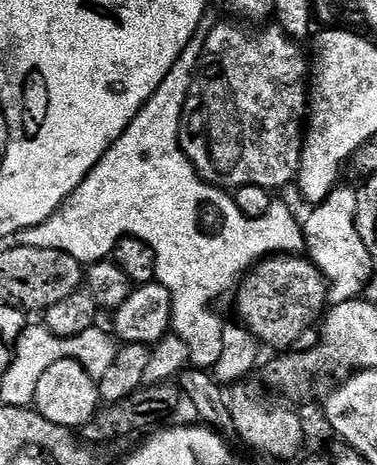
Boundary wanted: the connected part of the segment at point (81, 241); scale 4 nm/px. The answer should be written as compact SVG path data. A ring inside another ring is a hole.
M194 39L192 43L185 48L183 55L175 63L175 67L171 67L171 71L167 71L167 79L163 79L163 83L159 83L155 95L151 95L149 102L137 112L135 119L127 127L127 131L123 131L123 135L119 135L119 139L106 151L103 159L99 159L99 163L86 175L83 183L79 183L77 190L57 208L55 215L51 215L51 219L47 219L43 223L39 223L30 229L23 230L19 235L19 241L20 244L26 245L27 247L43 247L44 249L63 251L67 255L74 257L76 261L80 261L82 266L88 267L95 261L106 260L106 258L112 254L113 248L125 237L138 237L139 239L143 239L143 243L147 243L151 247L151 251L155 251L155 255L157 256L157 275L160 284L167 286L173 295L172 332L176 334L176 336L181 337L183 343L187 343L192 364L206 371L211 371L215 367L215 363L219 363L219 355L223 352L223 320L221 321L220 315L213 310L213 304L215 304L229 288L230 292L258 261L264 260L268 256L300 254L305 247L305 233L300 218L298 217L297 219L290 207L281 202L281 199L274 200L267 214L259 216L258 219L251 219L250 216L239 211L238 205L235 204L233 197L226 190L206 185L205 182L202 181L200 175L194 171L193 164L187 159L187 155L181 150L181 144L179 143L179 123L183 115L183 103L187 99L187 91L193 82L193 72L197 70L197 61L200 58L201 41ZM209 208L215 210L221 217L221 233L204 233L204 231L201 230L201 209Z

